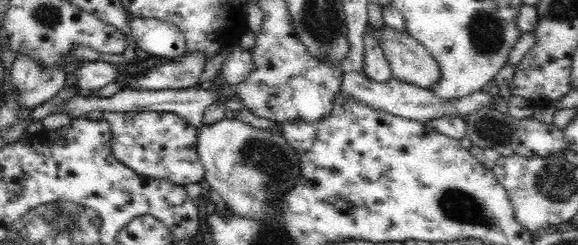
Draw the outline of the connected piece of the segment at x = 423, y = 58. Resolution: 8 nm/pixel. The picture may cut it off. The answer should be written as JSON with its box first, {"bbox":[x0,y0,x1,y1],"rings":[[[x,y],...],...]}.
{"bbox":[366,22,439,88],"rings":[[[367,22],[366,27],[367,35],[371,35],[371,38],[377,42],[383,56],[389,62],[392,78],[422,88],[430,88],[435,82],[439,81],[439,66],[431,58],[431,53],[419,41],[416,41],[406,32],[400,33],[397,29],[391,29],[385,23],[381,26],[373,26],[373,24]]]}

